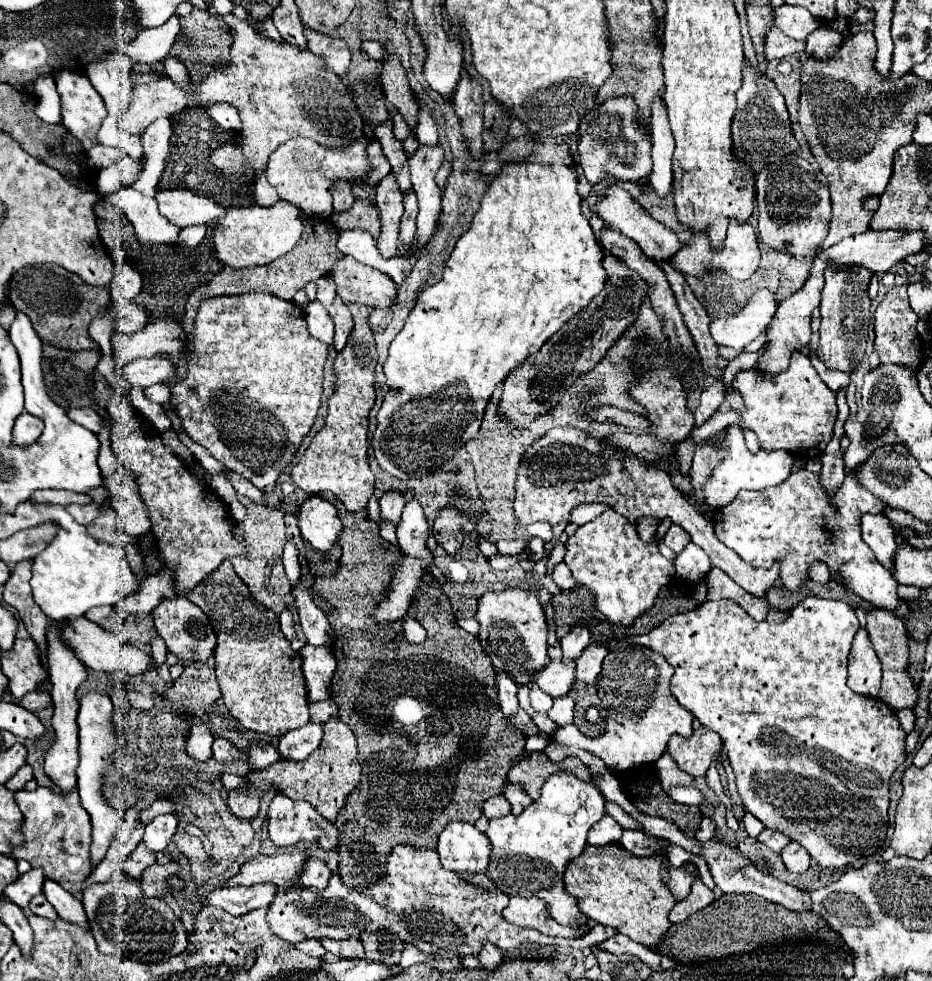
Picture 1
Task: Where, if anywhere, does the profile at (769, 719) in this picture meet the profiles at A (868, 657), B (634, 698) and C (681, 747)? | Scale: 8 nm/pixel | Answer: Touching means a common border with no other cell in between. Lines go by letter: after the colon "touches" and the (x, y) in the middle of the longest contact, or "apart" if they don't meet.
A: touches (847, 671)
B: touches (672, 675)
C: touches (715, 733)

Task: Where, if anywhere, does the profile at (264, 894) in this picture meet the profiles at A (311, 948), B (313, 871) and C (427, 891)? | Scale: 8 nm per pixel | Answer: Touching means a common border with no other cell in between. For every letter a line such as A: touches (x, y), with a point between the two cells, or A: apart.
A: apart
B: apart
C: touches (273, 898)

